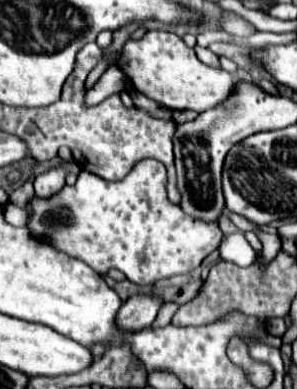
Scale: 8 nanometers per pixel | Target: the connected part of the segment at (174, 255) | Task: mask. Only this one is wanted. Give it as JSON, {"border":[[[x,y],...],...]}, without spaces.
{"border":[[[145,159],[127,175],[127,179],[119,183],[109,183],[93,173],[81,171],[75,185],[65,185],[55,195],[41,199],[33,197],[27,205],[29,211],[29,227],[33,231],[51,231],[39,233],[39,241],[55,247],[69,257],[75,257],[87,263],[95,273],[105,275],[111,267],[125,273],[125,277],[137,285],[153,285],[157,279],[165,279],[177,273],[187,273],[195,269],[211,251],[215,251],[221,243],[221,229],[217,223],[201,223],[193,217],[187,217],[179,205],[169,203],[165,193],[165,167],[155,159]]]}

